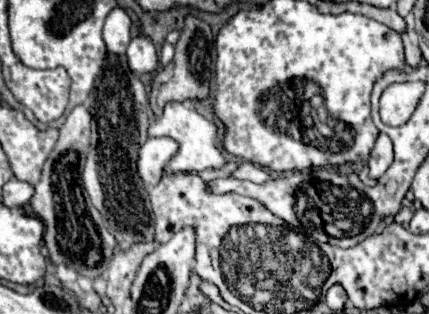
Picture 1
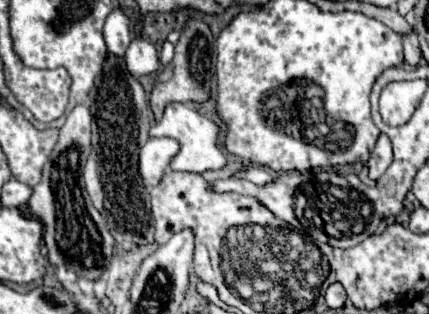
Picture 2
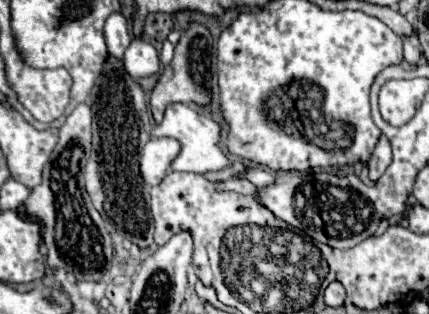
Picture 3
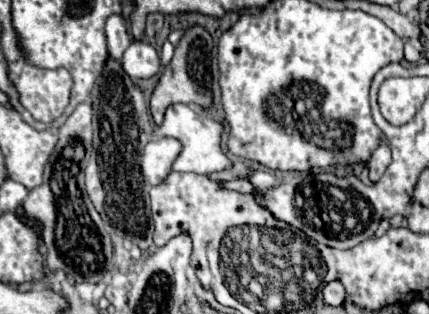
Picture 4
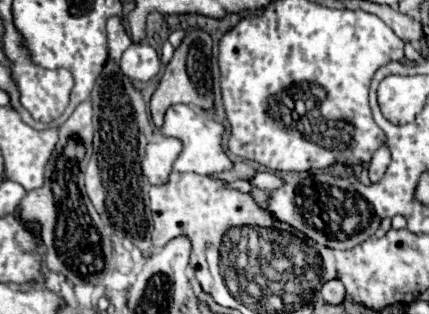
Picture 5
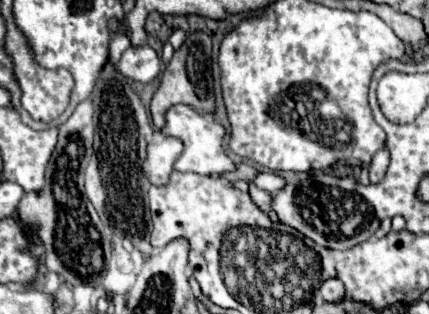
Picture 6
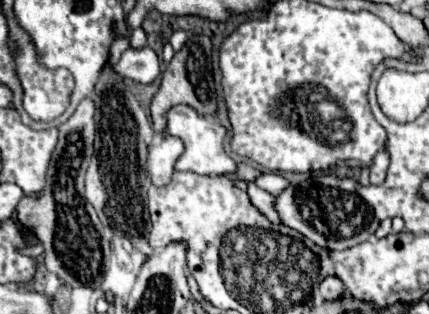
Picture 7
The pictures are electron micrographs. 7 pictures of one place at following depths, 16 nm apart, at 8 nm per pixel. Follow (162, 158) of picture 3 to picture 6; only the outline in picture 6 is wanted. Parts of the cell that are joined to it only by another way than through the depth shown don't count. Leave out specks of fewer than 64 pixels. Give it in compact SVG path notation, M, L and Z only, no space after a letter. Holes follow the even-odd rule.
M164 136L158 140L158 144L148 146L144 172L154 186L168 184L170 174L174 170L174 162L182 154L182 150L184 150L182 140L172 138L172 136Z

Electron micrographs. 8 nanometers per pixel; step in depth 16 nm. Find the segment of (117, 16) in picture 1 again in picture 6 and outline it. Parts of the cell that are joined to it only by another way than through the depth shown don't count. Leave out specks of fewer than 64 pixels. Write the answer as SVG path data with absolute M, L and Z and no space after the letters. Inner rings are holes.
M116 20L110 22L110 32L112 32L112 40L110 40L110 62L116 64L116 60L120 60L120 56L122 56L122 52L126 48L130 48L130 40L128 40L128 36L124 32L118 30L118 22Z

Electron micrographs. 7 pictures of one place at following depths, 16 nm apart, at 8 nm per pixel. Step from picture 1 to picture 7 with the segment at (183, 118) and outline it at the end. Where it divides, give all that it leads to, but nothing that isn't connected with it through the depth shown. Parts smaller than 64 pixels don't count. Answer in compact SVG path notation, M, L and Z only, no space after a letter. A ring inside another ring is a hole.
M174 106L168 112L168 134L178 136L184 142L184 154L178 158L176 170L190 170L206 176L224 176L238 170L236 162L224 150L226 128L212 116L198 116L190 106Z

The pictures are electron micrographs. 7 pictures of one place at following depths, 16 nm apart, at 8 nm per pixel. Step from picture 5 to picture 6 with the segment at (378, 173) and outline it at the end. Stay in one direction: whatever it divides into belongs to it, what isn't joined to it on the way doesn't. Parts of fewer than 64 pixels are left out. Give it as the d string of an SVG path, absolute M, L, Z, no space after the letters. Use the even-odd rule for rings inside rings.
M382 148L380 152L376 152L376 156L374 156L372 164L370 164L370 182L372 184L382 182L388 164L390 164L390 152L388 152L388 148Z

